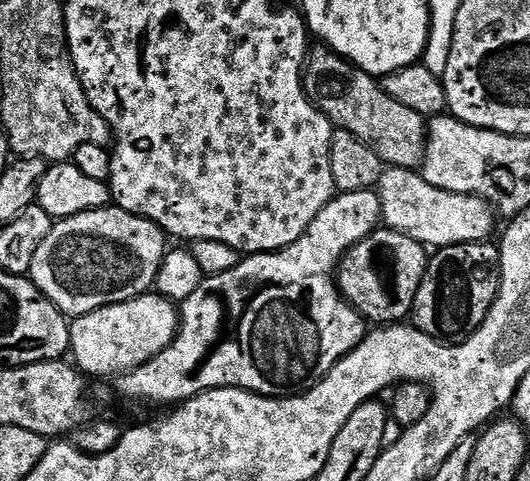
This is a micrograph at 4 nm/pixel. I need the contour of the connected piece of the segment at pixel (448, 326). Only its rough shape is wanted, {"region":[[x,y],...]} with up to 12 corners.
{"region":[[493,243],[433,253],[413,323],[443,342],[482,326],[502,291]]}

